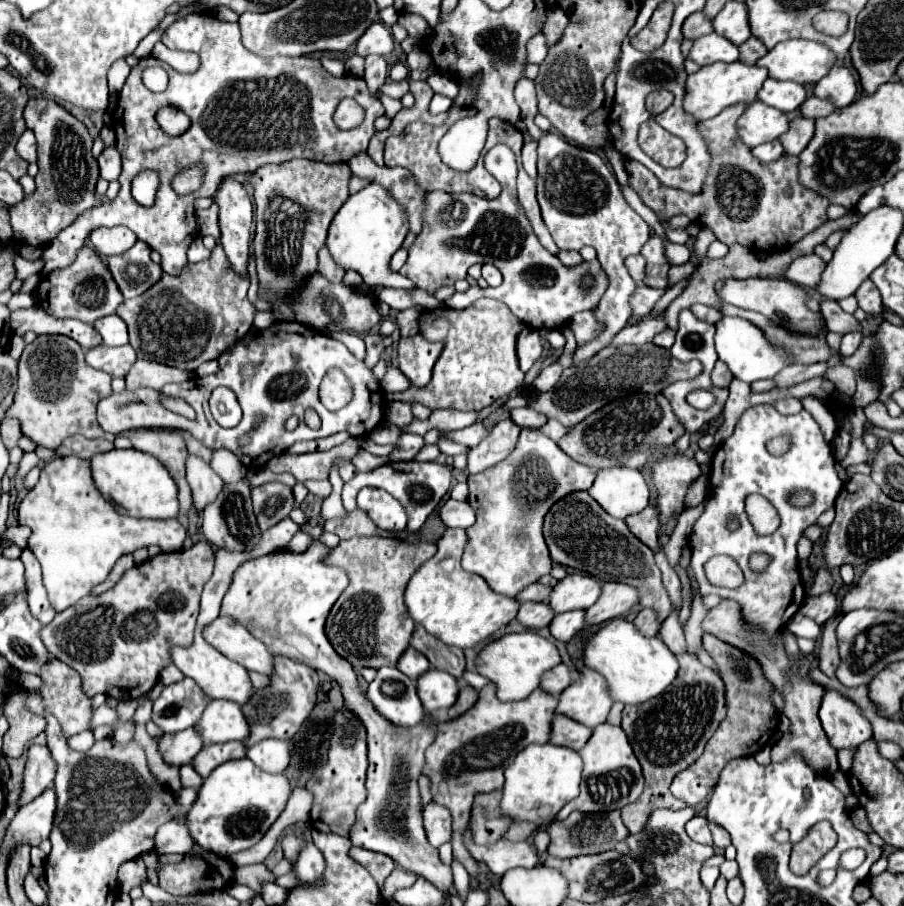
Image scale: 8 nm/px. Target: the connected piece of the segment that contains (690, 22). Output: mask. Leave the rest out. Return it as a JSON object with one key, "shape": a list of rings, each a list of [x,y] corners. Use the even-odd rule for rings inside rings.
{"shape":[[[701,12],[691,14],[683,22],[683,38],[687,38],[687,40],[697,40],[699,36],[705,36],[705,34],[711,34],[711,32],[713,32],[711,20],[709,18],[703,18]]]}

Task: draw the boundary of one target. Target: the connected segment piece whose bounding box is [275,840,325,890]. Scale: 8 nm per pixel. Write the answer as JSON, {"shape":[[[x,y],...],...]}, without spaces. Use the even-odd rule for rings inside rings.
{"shape":[[[307,840],[305,850],[299,854],[299,858],[295,862],[295,868],[283,878],[276,879],[275,883],[287,890],[291,890],[299,882],[313,882],[313,880],[317,880],[323,872],[325,872],[325,858],[317,850],[317,846],[311,840]]]}

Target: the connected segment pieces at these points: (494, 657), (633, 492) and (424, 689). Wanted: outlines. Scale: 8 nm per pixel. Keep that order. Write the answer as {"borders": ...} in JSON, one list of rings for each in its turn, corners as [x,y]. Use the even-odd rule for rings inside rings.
{"borders":[[[[521,632],[521,634],[505,634],[503,638],[489,642],[477,654],[475,670],[497,686],[497,698],[501,702],[509,702],[527,698],[527,694],[531,694],[537,688],[541,674],[551,670],[551,666],[557,666],[559,662],[561,662],[559,652],[549,640],[545,640],[535,632]]],[[[623,466],[599,470],[589,494],[613,518],[639,514],[649,504],[649,486],[645,484],[643,474]]],[[[427,670],[417,678],[417,694],[427,712],[443,712],[447,710],[459,692],[459,684],[451,674],[443,674],[441,670]]]]}

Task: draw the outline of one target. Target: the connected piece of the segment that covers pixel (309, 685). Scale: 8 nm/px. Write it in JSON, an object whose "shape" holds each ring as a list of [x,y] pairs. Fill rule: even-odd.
{"shape":[[[273,656],[273,672],[269,680],[271,680],[269,686],[253,688],[249,700],[241,706],[249,724],[249,738],[245,740],[247,748],[265,738],[279,738],[279,740],[293,738],[301,728],[301,724],[311,714],[317,700],[317,688],[319,688],[317,672],[291,658]]]}

